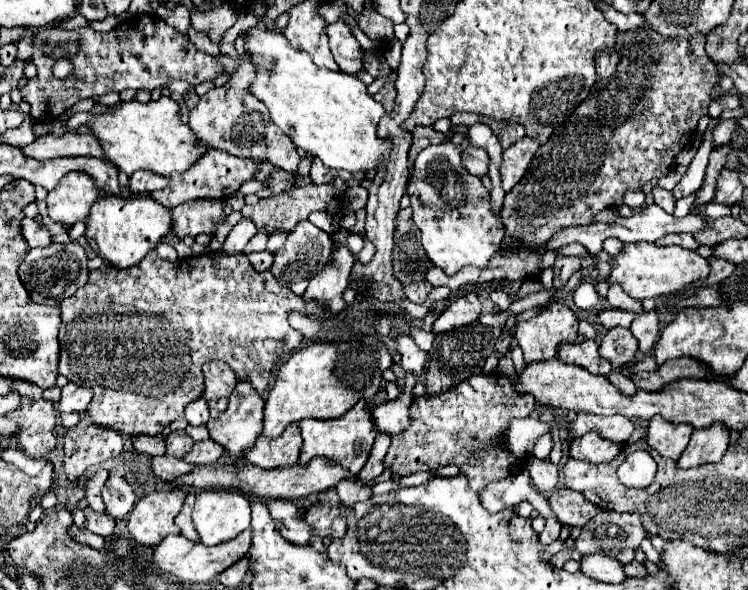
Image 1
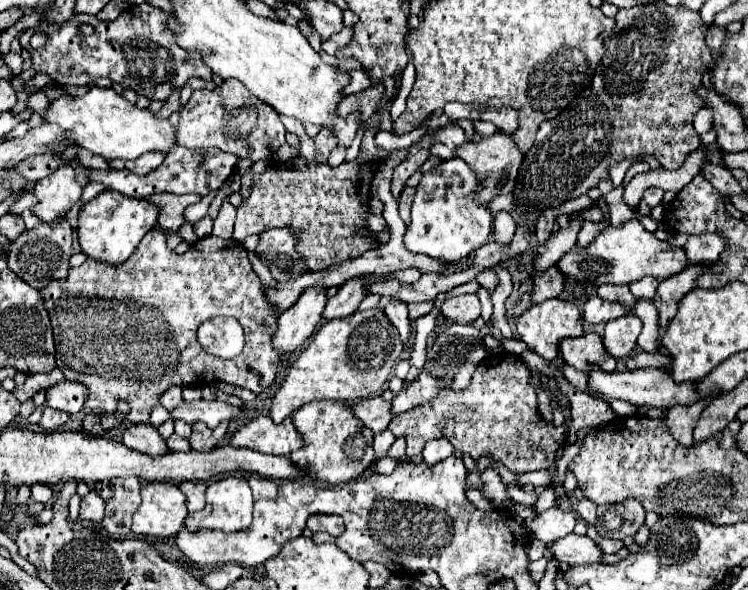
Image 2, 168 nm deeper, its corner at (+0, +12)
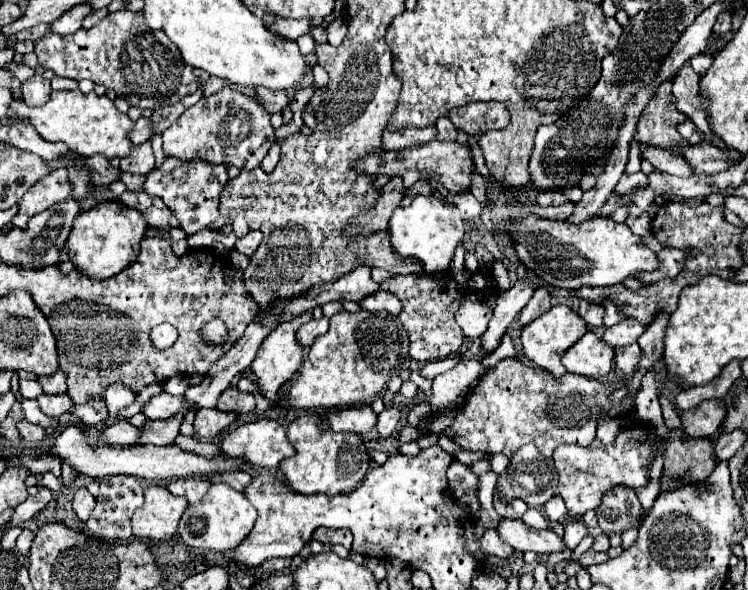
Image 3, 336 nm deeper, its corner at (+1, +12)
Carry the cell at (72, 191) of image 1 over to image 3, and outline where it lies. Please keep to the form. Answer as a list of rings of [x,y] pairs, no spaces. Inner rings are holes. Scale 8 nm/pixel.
[[[61,168],[61,170],[50,172],[47,176],[43,176],[43,180],[37,180],[25,192],[23,200],[19,200],[19,212],[11,220],[11,226],[25,228],[33,214],[47,210],[51,204],[61,202],[67,196],[71,196],[71,184],[67,178],[67,170]]]

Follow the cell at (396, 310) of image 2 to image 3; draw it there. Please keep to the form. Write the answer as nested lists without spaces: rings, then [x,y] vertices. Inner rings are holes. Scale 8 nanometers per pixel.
[[[377,290],[373,292],[371,296],[365,296],[363,300],[359,300],[359,306],[363,310],[369,310],[369,312],[389,312],[393,316],[399,316],[401,314],[401,302],[399,298],[395,298],[391,292],[385,292],[385,290]]]

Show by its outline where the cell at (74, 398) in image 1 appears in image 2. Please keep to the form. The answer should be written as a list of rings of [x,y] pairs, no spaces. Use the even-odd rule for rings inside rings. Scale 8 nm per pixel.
[[[62,380],[54,384],[46,394],[46,404],[56,410],[64,410],[68,414],[78,414],[84,406],[84,398],[88,396],[88,388],[76,384],[72,380]]]

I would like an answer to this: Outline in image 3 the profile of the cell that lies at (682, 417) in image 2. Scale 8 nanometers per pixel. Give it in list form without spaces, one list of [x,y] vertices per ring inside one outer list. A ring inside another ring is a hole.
[[[705,400],[699,406],[687,410],[681,414],[681,422],[683,422],[683,430],[691,436],[691,438],[711,438],[719,424],[725,420],[727,410],[723,408],[723,404],[719,404],[719,400]]]

